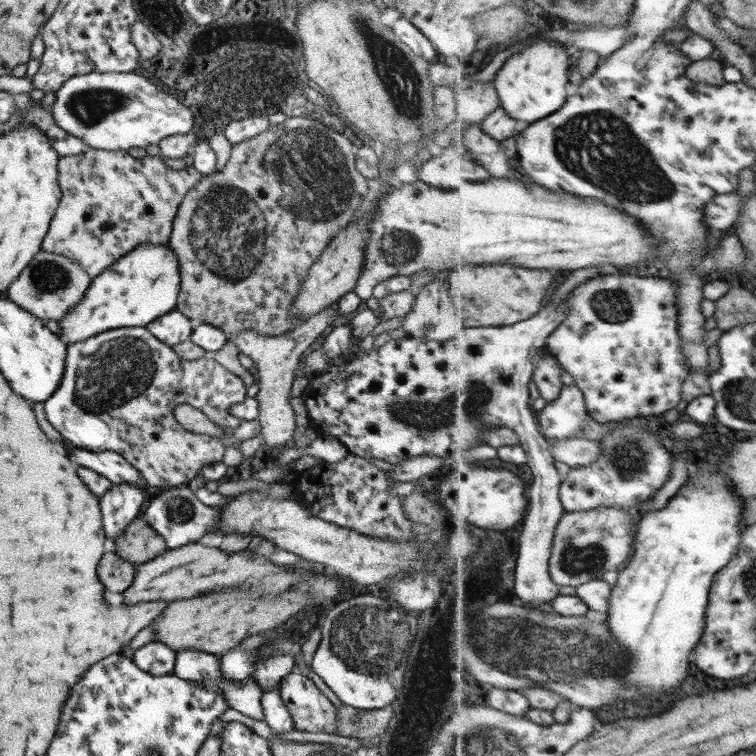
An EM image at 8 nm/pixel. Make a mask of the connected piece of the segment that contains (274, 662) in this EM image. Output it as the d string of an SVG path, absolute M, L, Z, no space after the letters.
M269 655L266 660L254 665L252 676L263 691L279 690L280 681L294 668L296 667L293 655Z

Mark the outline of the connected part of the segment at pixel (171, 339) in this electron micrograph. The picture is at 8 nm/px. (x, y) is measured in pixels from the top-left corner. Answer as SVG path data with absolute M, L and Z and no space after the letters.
M173 309L160 315L155 321L149 322L145 327L152 336L172 347L181 342L188 341L194 329L191 318Z

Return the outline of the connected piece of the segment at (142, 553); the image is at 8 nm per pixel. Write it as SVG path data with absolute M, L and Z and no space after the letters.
M145 516L137 517L132 522L129 522L122 534L113 541L114 553L128 562L138 563L139 565L156 558L160 554L164 554L164 551L168 549L165 540L154 530Z

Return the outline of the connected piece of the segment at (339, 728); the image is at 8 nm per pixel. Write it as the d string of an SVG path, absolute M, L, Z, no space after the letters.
M341 703L337 707L337 724L334 733L348 738L368 740L381 735L392 718L392 706L376 710L362 710Z

